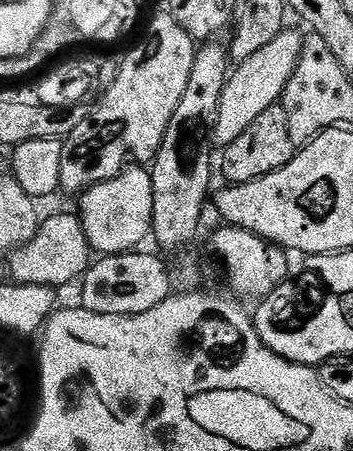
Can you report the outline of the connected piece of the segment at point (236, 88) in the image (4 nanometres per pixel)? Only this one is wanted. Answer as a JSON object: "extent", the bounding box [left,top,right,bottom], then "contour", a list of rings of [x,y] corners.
{"extent":[216,30,303,146],"contour":[[[286,30],[279,34],[279,38],[259,50],[253,57],[247,58],[247,62],[236,65],[225,83],[225,89],[219,102],[219,114],[217,115],[216,143],[228,146],[263,114],[271,105],[278,103],[281,95],[285,93],[287,82],[291,82],[291,74],[295,74],[295,66],[299,62],[299,54],[303,43],[302,33]]]}

